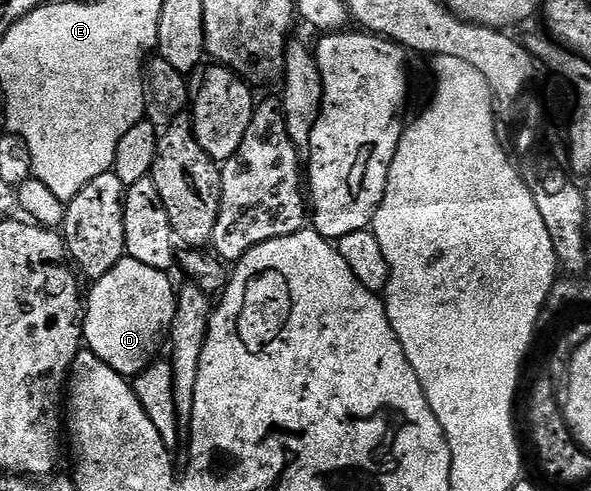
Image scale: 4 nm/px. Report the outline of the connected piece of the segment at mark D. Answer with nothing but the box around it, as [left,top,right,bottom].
[81,256,178,379]

